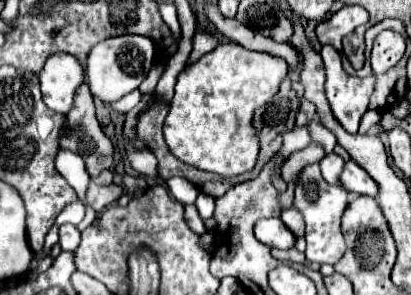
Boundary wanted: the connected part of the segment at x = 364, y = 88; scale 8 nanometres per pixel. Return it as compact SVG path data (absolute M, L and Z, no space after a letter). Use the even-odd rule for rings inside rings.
M331 45L322 46L320 55L327 73L325 93L327 93L331 111L345 131L357 133L361 115L369 107L373 79L371 77L359 79L359 77L347 75L343 69L341 54Z

